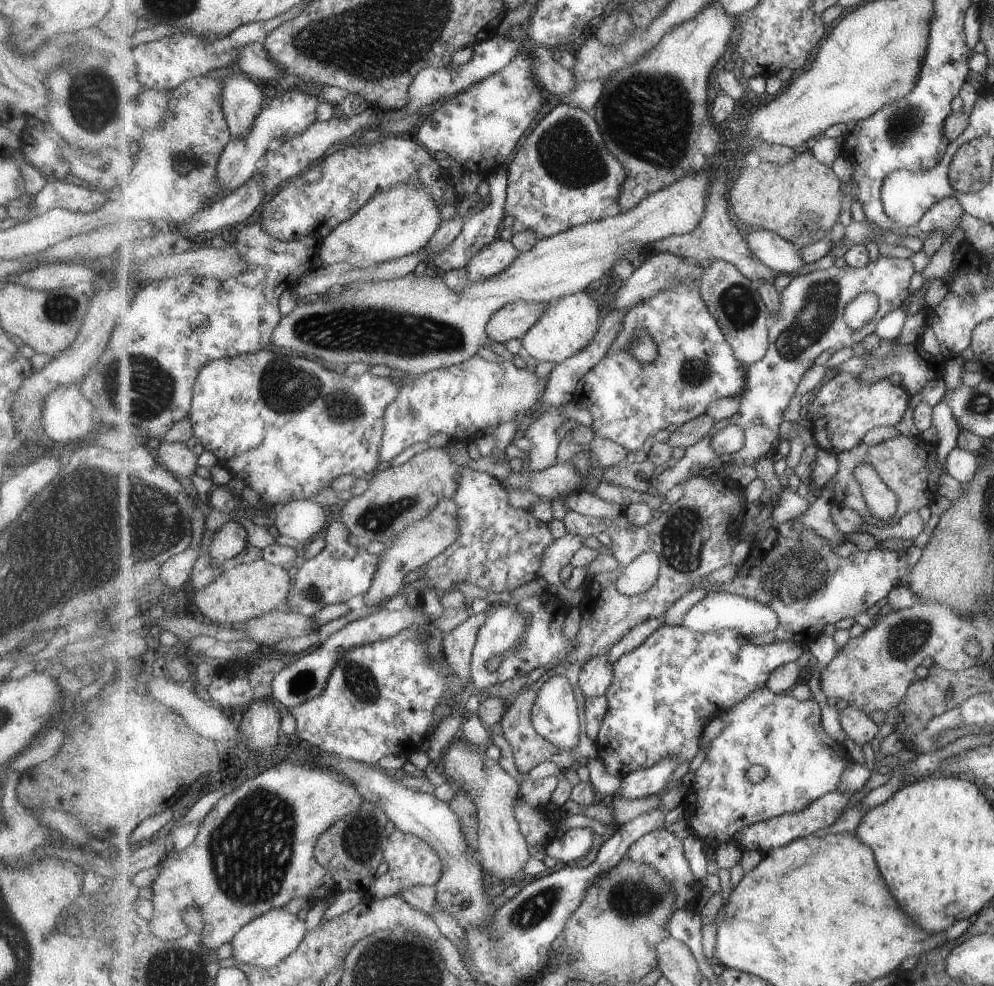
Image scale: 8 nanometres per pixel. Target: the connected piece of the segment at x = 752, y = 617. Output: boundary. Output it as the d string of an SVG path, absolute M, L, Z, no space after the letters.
M709 592L705 598L692 606L689 612L686 612L681 625L701 634L732 629L748 637L759 638L780 627L780 616L771 606L755 598L731 592Z

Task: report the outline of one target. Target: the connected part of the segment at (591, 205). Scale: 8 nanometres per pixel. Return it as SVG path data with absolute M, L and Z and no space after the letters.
M561 101L525 138L506 170L505 213L514 220L511 234L529 231L540 240L605 219L615 213L627 179L625 164L605 146L593 113Z

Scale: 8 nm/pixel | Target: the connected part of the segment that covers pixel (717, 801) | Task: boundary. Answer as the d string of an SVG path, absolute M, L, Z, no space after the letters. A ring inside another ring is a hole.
M765 686L757 688L743 702L723 708L718 717L725 720L725 730L719 738L711 740L700 767L695 771L695 782L689 788L686 799L681 802L683 816L690 830L713 850L720 844L733 842L737 832L745 826L805 810L821 796L837 791L843 782L849 753L844 745L827 734L821 724L821 708L813 699L799 701L792 694L777 694ZM757 764L767 767L768 775L763 782L753 785L748 770Z

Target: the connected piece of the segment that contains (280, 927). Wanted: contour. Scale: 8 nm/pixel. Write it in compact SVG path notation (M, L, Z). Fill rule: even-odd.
M283 907L273 908L267 914L246 924L232 940L232 958L236 961L235 966L251 964L263 970L276 967L301 946L307 932L305 920L297 918L297 914L291 914Z

